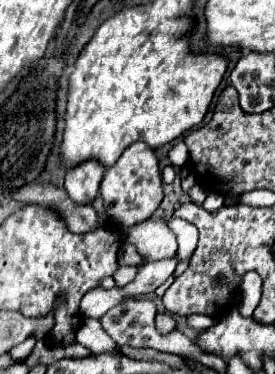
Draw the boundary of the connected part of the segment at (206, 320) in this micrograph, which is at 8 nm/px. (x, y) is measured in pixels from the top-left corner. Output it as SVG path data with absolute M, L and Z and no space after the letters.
M190 315L188 317L188 325L194 327L196 331L204 331L204 329L216 325L216 323L218 323L218 319L214 319L210 315Z

